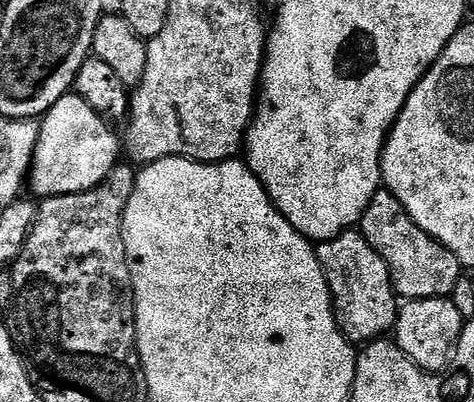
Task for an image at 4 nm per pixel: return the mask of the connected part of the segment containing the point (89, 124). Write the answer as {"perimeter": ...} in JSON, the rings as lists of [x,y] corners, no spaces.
{"perimeter":[[[68,93],[63,97],[63,99],[58,101],[58,103],[55,103],[52,108],[50,108],[48,112],[44,114],[44,117],[40,122],[40,127],[40,135],[37,139],[36,151],[33,154],[33,165],[30,169],[29,176],[30,190],[33,189],[38,194],[35,194],[38,198],[44,199],[46,197],[53,197],[59,194],[77,194],[82,193],[85,190],[91,190],[96,187],[99,182],[105,181],[107,175],[120,162],[121,157],[119,157],[119,155],[121,156],[123,149],[120,136],[117,137],[116,133],[111,129],[113,128],[112,124],[106,118],[101,117],[85,99],[76,93]]]}

